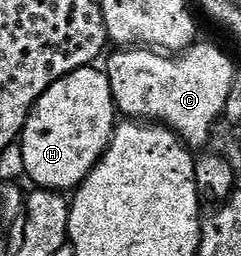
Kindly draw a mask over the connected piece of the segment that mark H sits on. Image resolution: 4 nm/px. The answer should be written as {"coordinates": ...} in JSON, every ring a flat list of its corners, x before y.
{"coordinates":[[86,68,71,72,66,78,60,78,51,84,49,91,33,104,33,111,29,114,19,139,25,173,28,180,33,181,32,185,42,190,76,191,109,147,115,129,113,114,115,115,115,107,108,73,101,71,100,74,97,68]]}

